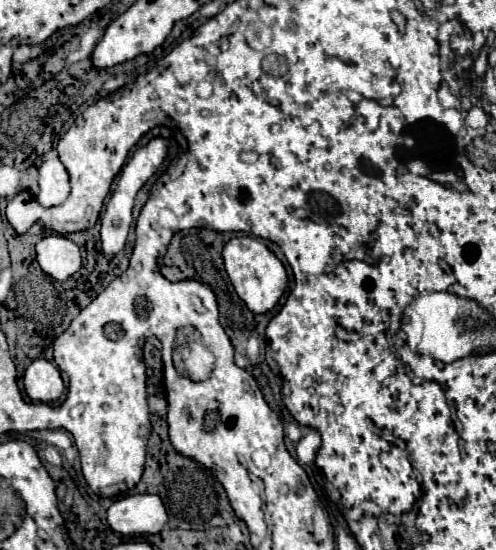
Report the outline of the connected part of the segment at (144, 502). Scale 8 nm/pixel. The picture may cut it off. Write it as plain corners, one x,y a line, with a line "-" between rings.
131,494
113,502
107,510
107,522
119,534
157,534
167,524
165,514
165,504
157,494

